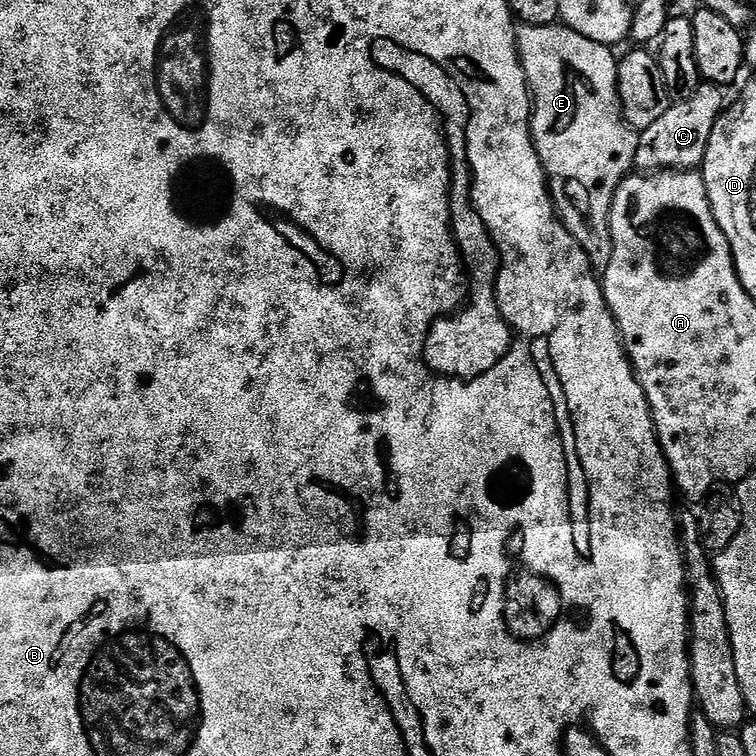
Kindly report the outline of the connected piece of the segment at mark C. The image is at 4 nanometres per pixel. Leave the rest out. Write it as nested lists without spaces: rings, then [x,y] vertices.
[[[704,82],[698,90],[694,90],[694,94],[690,94],[690,98],[675,101],[666,110],[666,114],[654,122],[654,126],[639,133],[640,145],[635,167],[644,174],[661,170],[699,169],[704,163],[706,146],[710,142],[716,120],[726,107],[724,92],[721,85]]]

